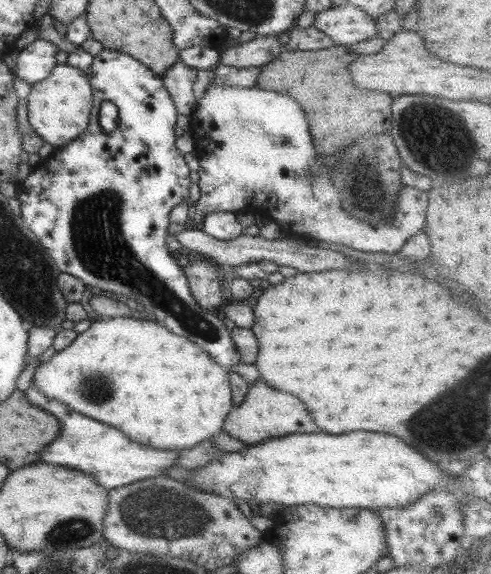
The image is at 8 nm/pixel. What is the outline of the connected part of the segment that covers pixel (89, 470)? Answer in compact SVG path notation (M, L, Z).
M32 380L23 394L28 403L53 415L59 423L58 435L42 448L38 462L78 470L84 476L90 476L106 492L128 486L144 479L144 477L158 475L160 469L176 465L178 450L150 449L150 447L142 447L138 443L132 443L117 429L112 429L106 424L80 415L57 399L47 398L41 391L38 391Z

